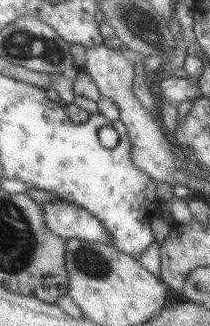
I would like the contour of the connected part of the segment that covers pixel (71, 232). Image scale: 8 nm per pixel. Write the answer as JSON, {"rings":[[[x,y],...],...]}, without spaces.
{"rings":[[[55,199],[42,205],[42,214],[45,225],[57,237],[112,245],[112,237],[99,219],[75,203]]]}

